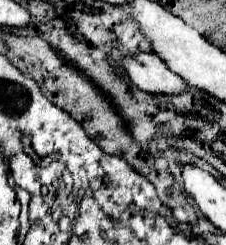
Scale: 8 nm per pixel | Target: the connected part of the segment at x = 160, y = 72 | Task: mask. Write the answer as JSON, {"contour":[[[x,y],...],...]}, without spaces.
{"contour":[[[135,54],[133,58],[123,60],[123,68],[129,74],[131,82],[149,94],[181,94],[187,90],[187,82],[171,72],[167,64],[155,54]]]}

